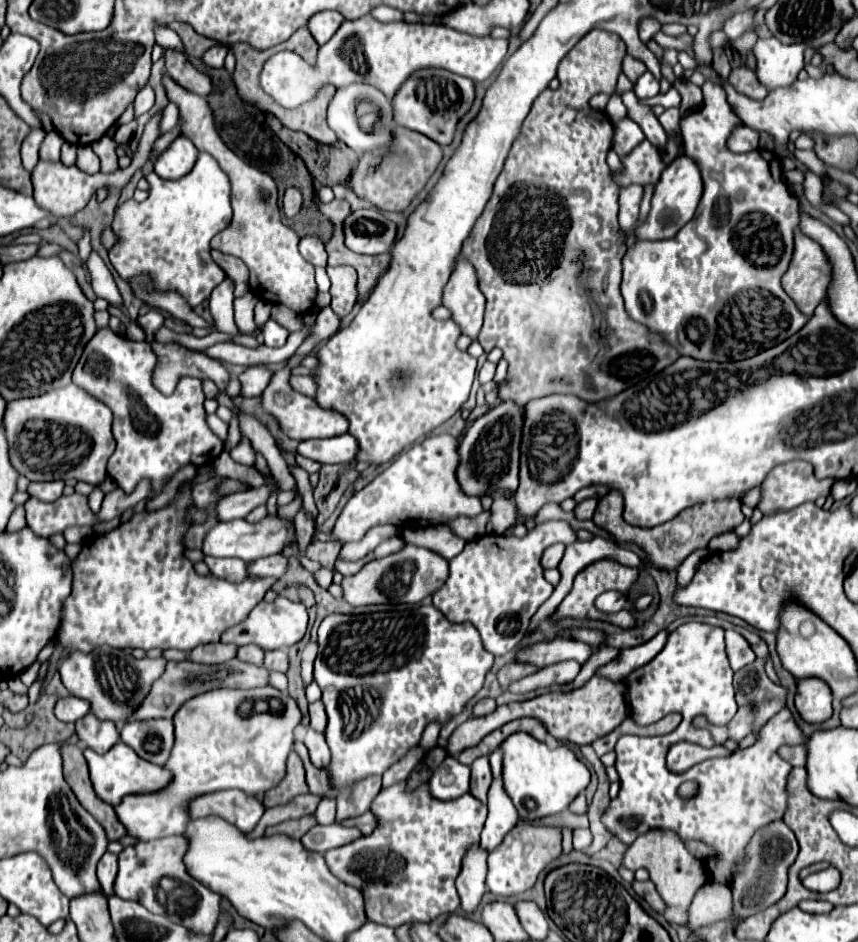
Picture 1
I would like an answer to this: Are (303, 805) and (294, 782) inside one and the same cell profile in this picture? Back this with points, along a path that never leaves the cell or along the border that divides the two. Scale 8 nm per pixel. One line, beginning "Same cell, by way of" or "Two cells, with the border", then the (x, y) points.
Two cells, with the border (266, 810), (278, 806), (285, 806), (286, 804), (292, 802), (292, 800), (295, 800), (298, 796), (310, 793)

